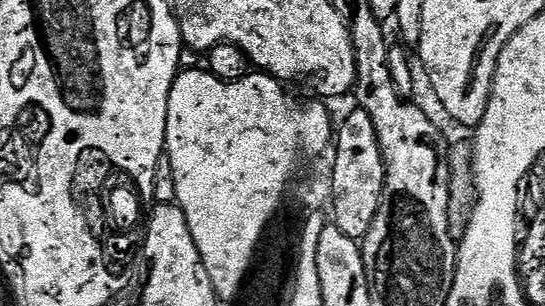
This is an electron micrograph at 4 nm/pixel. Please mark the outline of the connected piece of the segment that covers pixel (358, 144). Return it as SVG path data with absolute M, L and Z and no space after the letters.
M359 108L336 128L332 147L336 152L336 168L333 175L332 223L354 241L361 241L368 234L380 206L380 198L386 181L386 164L376 138L376 126L364 109Z

